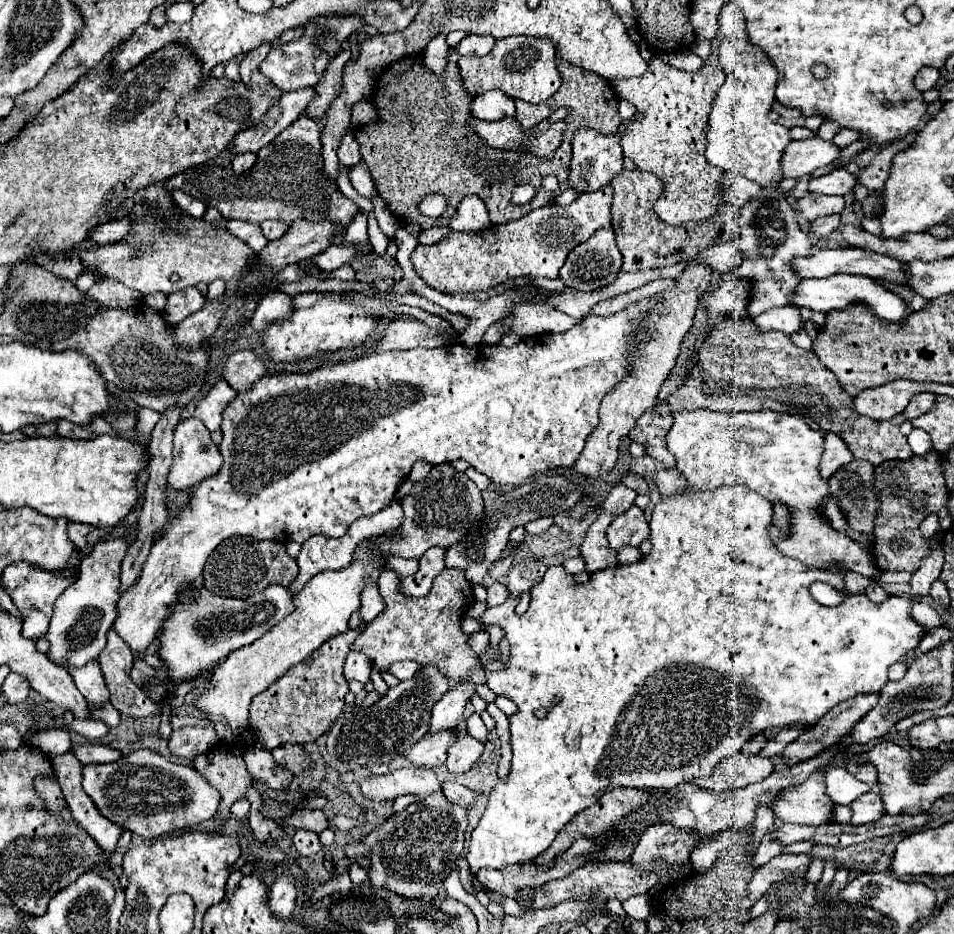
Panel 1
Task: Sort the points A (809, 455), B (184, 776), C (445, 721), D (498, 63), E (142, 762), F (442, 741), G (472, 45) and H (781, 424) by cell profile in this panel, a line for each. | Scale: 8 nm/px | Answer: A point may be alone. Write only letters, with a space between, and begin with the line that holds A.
A H
B E
C
D
F
G

